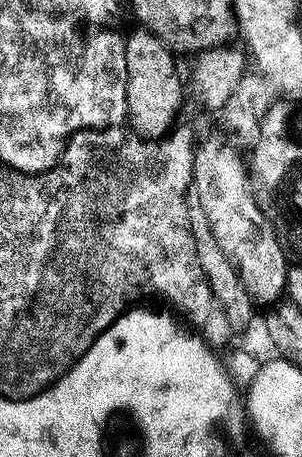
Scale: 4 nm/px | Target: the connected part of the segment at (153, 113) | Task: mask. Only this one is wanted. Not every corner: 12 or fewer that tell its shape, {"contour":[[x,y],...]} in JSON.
{"contour":[[127,36],[128,123],[167,139],[184,107],[171,46]]}

